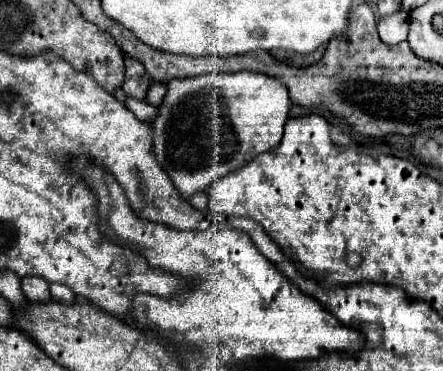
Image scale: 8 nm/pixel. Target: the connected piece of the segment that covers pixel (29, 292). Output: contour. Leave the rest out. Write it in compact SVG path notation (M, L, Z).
M23 277L21 279L21 289L23 289L25 297L33 303L49 303L51 301L49 283L41 277Z

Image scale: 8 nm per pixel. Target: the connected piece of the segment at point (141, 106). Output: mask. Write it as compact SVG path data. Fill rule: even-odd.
M127 97L125 105L127 105L129 111L135 113L135 117L139 121L143 119L143 123L151 123L157 117L157 111L159 111L159 107L153 107L149 103L143 103L143 101L137 101L137 99L129 99L129 97Z

